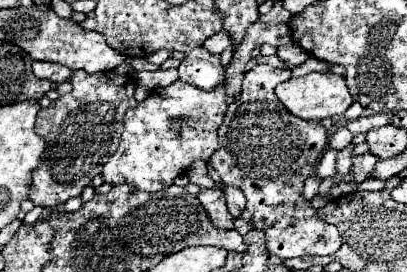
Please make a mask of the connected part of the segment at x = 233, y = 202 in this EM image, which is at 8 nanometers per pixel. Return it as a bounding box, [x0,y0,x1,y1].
[222,184,246,218]

